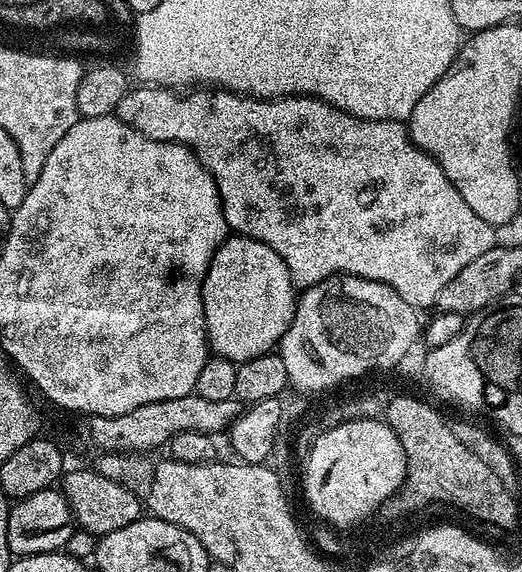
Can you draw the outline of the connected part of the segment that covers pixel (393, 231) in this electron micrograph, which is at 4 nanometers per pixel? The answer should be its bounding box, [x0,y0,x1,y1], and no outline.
[115,85,497,309]

